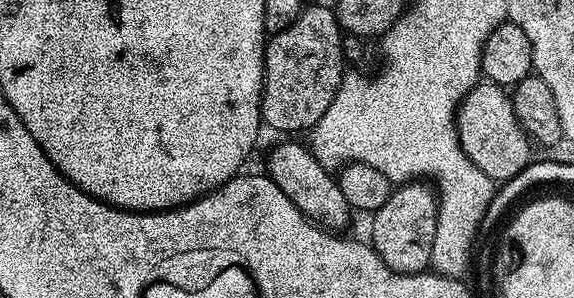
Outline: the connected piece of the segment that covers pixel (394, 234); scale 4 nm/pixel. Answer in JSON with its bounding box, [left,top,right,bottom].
[369,183,439,273]

